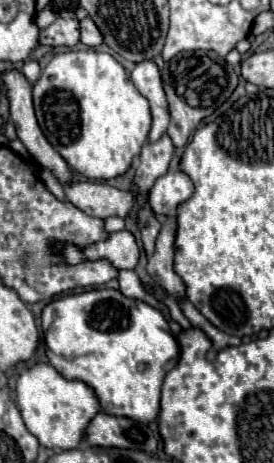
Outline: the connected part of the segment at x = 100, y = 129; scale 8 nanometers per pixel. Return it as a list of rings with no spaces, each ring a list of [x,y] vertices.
[[[57,53],[33,85],[39,127],[67,165],[95,181],[109,181],[129,171],[151,129],[149,101],[137,91],[123,65],[109,53]]]

